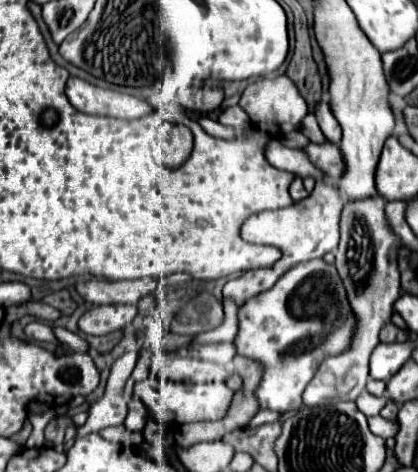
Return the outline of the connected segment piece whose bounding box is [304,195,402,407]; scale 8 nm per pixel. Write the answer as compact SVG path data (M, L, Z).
M378 195L370 197L370 201L350 201L350 205L344 205L342 209L336 269L344 281L350 305L358 317L358 327L350 349L344 355L324 359L316 377L308 383L304 391L304 405L308 407L322 405L332 397L354 401L360 395L368 379L370 353L380 343L378 333L382 325L390 321L394 301L400 297L402 289L398 271L398 251L402 247L402 241L392 231L384 213L384 205L386 201Z

